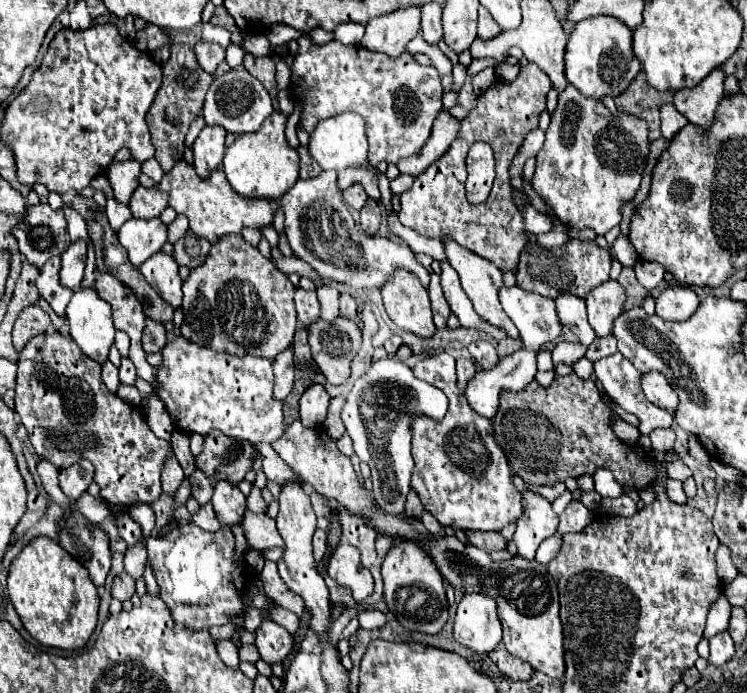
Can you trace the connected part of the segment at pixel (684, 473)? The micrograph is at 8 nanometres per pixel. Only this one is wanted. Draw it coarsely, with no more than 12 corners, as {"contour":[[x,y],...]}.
{"contour":[[678,459],[668,467],[670,479],[686,481],[692,471]]}

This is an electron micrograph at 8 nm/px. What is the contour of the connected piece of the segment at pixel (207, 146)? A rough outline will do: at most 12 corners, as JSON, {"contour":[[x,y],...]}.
{"contour":[[206,125],[194,141],[194,167],[202,179],[222,165],[226,131]]}

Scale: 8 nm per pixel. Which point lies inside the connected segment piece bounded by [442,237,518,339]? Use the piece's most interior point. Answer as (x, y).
(480, 280)

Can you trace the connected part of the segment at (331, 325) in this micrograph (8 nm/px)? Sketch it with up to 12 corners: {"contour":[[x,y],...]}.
{"contour":[[338,317],[310,329],[312,357],[330,385],[350,377],[360,327]]}

